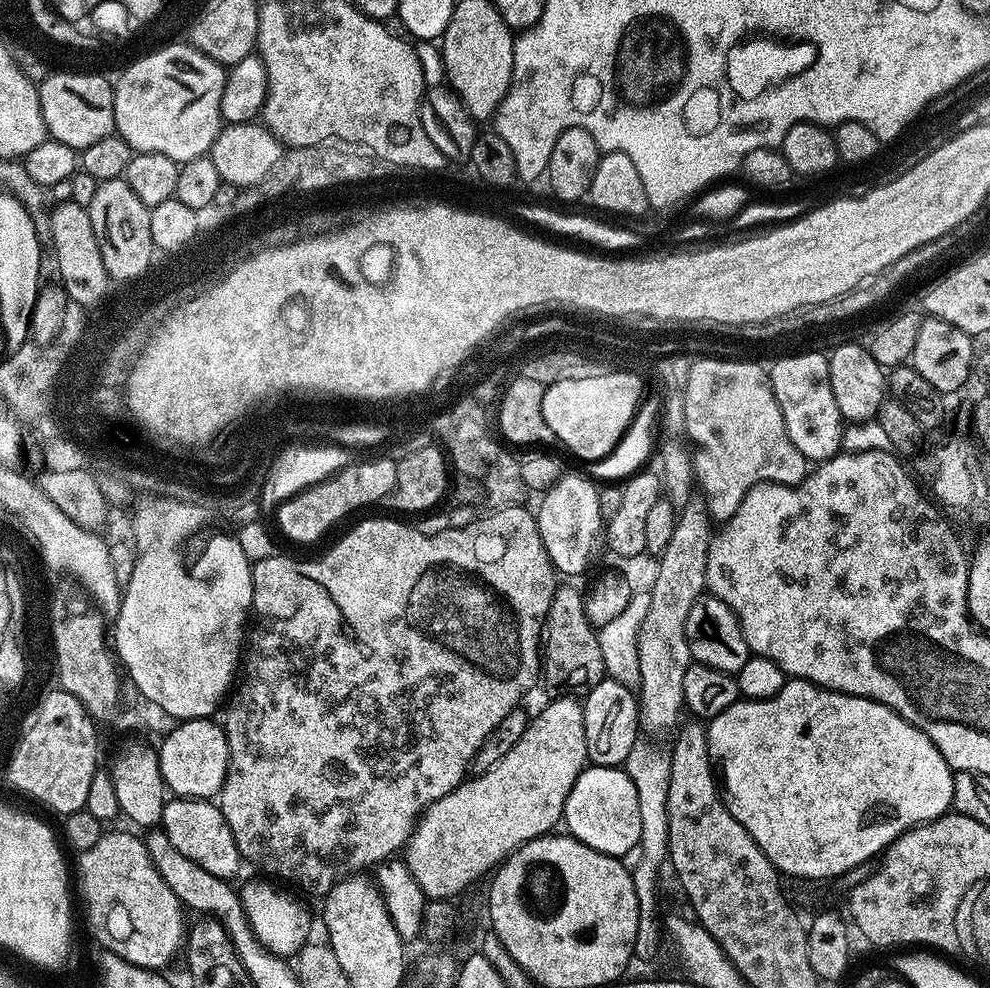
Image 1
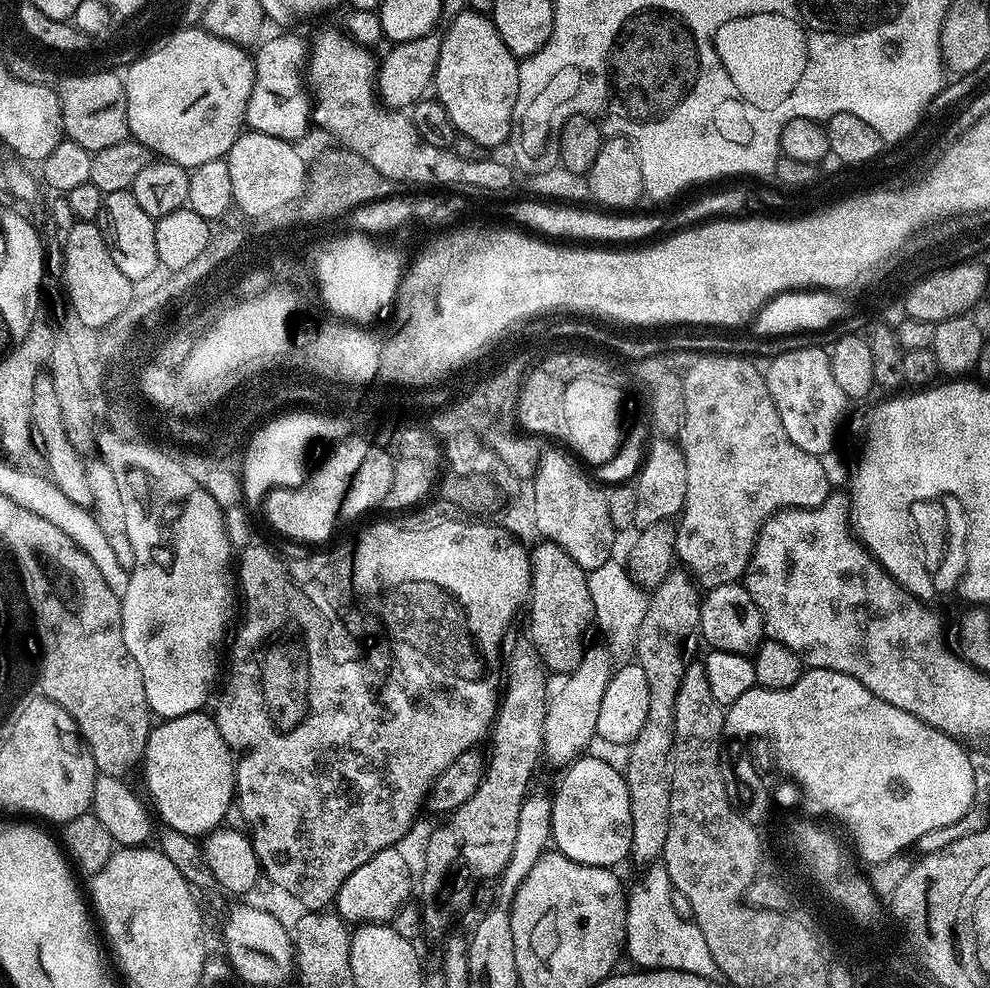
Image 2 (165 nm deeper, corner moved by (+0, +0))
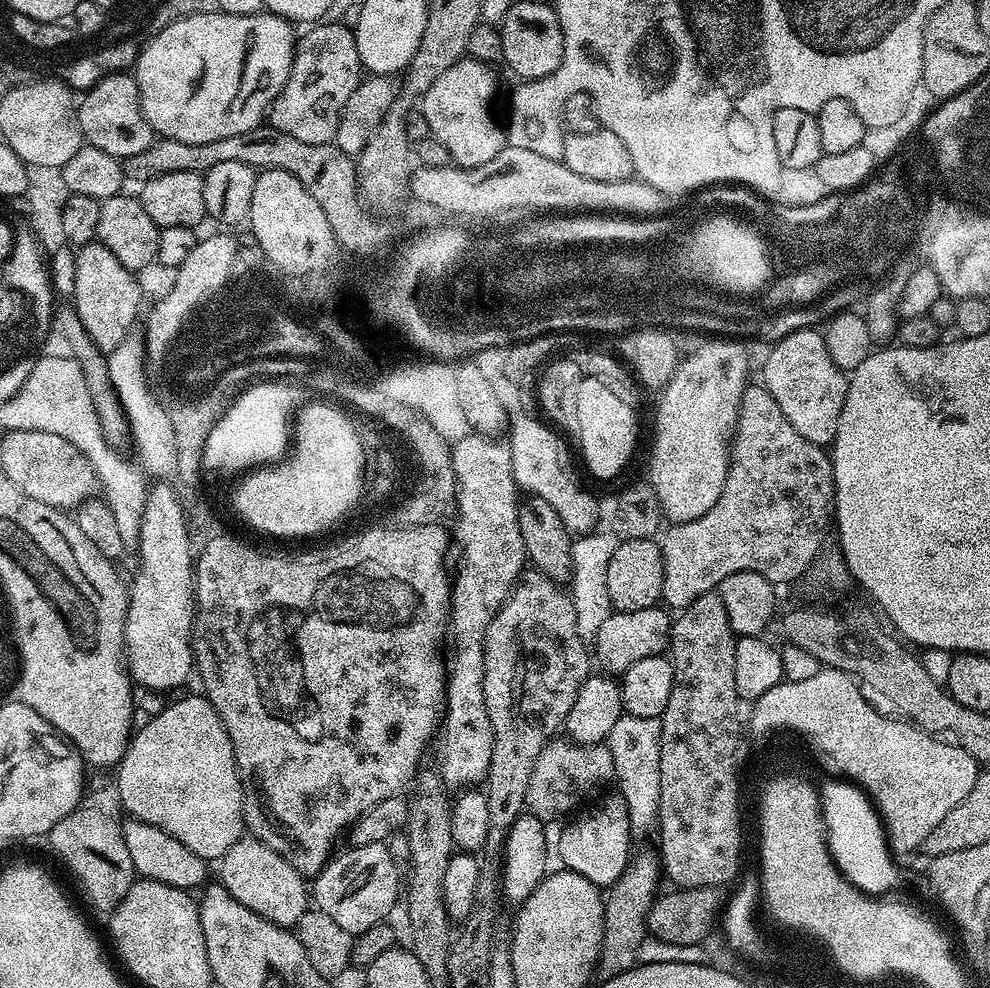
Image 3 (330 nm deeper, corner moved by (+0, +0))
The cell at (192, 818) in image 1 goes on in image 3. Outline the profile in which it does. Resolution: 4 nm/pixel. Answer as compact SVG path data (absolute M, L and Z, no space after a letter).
M242 838L234 842L234 846L230 846L230 850L220 857L218 867L219 883L231 896L238 898L242 906L254 910L254 914L274 922L280 928L291 929L299 925L304 912L309 911L310 892L305 877L294 870L286 858L274 854L274 850L270 850L270 846L260 840Z

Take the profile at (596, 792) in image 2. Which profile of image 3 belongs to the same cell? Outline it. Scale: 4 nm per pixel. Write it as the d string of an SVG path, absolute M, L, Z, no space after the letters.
M619 794L608 796L601 804L595 804L584 810L589 812L581 811L573 824L563 825L565 828L560 836L560 860L567 871L582 874L582 878L594 882L597 886L611 886L626 870L633 855L634 833L626 802Z

